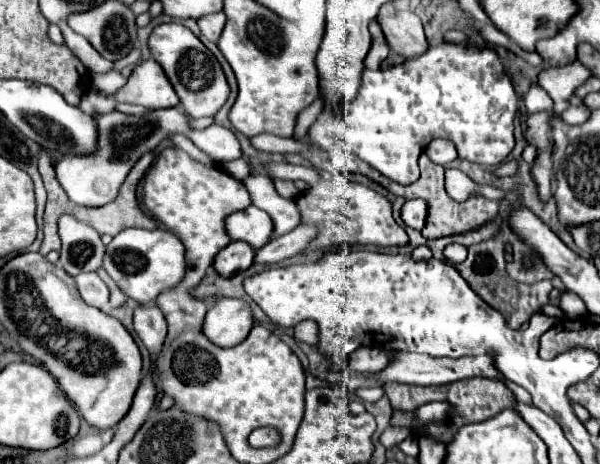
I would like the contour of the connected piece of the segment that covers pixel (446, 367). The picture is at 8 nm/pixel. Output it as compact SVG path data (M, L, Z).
M397 353L397 357L393 359L393 363L375 373L383 383L387 381L399 381L399 383L411 383L411 385L447 385L459 379L467 379L467 377L487 377L487 379L495 379L495 381L503 381L511 393L523 401L523 403L531 403L531 395L525 389L519 389L519 385L507 381L499 369L495 369L495 365L491 365L491 357L463 357L463 361L449 361L449 359L435 359L429 355L419 355L419 353Z

